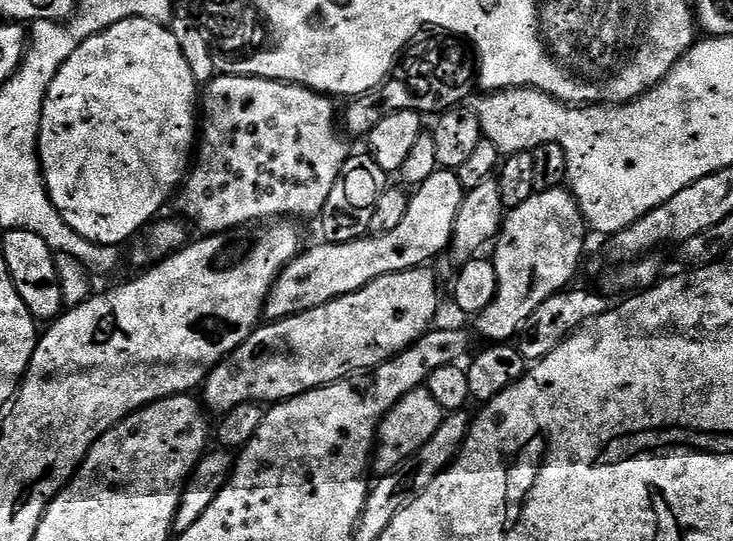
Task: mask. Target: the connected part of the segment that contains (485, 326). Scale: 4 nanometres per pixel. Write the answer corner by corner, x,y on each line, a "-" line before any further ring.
564,186
537,190
522,206
505,215
494,244
496,253
490,256
500,275
500,289
494,302
490,302
475,321
484,342
511,341
546,298
565,291
575,281
572,279
584,256
584,232
582,210

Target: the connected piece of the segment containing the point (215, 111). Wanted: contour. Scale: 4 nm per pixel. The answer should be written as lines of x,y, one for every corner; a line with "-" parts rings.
218,74
202,92
198,151
178,192
179,215
200,234
229,232
232,228
277,218
301,216
308,220
311,216
319,217
350,155
348,144
344,141
345,133
338,125
338,108
336,112
332,104
335,104
333,97
303,88
300,84

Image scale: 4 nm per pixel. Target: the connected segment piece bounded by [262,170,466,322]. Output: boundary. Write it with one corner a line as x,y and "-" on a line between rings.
437,170
426,178
426,182
415,185
406,218
402,218
396,229
369,234
354,242
319,242
313,248
305,247
272,283
272,289
264,299
263,319
268,322
284,320
314,310
314,306
322,306
340,296
354,294
354,290
362,290
362,286
374,282
374,278
431,265
439,252
449,251
458,210
465,195
466,189
455,171

